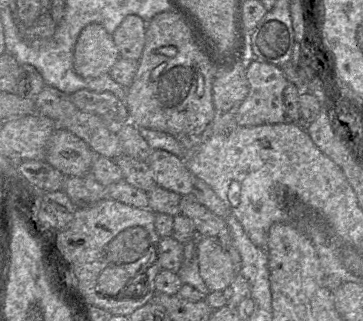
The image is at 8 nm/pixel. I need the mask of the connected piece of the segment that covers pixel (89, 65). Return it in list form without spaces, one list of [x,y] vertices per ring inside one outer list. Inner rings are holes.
[[[96,23],[85,26],[74,50],[74,71],[82,78],[97,78],[109,74],[120,58],[113,36]]]

